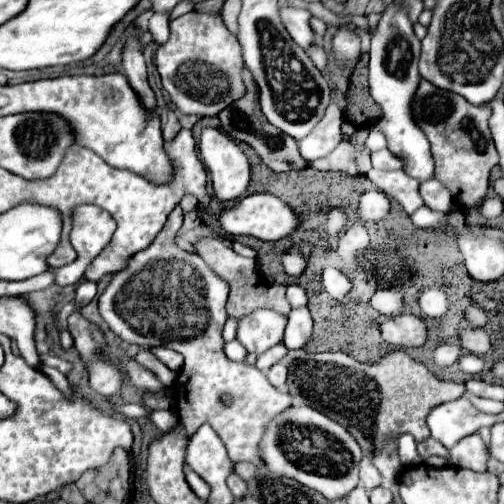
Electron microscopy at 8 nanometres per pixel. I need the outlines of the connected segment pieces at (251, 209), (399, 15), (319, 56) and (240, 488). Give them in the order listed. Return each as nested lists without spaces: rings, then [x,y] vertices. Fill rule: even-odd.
[[[250,194],[232,208],[224,209],[219,215],[219,220],[228,234],[248,234],[268,242],[276,242],[280,238],[290,236],[302,224],[300,216],[274,194]]]
[[[390,4],[376,26],[370,44],[370,94],[382,110],[382,116],[376,126],[386,136],[388,150],[404,160],[404,172],[416,180],[430,180],[430,174],[434,174],[434,160],[430,154],[428,140],[424,132],[416,126],[412,116],[412,98],[416,96],[416,90],[420,86],[418,58],[420,40],[412,32],[412,22],[408,20],[404,10],[396,10],[394,4]],[[416,168],[420,168],[422,174],[416,174]]]
[[[314,44],[314,46],[310,46],[306,52],[308,52],[308,56],[312,58],[312,62],[324,72],[324,70],[326,70],[326,64],[328,64],[328,56],[326,56],[324,48],[322,48],[320,44]]]
[[[236,472],[228,476],[226,484],[228,484],[228,488],[230,488],[230,492],[232,492],[232,496],[234,496],[236,500],[242,500],[242,498],[246,498],[246,496],[248,496],[246,482],[244,482],[244,480],[242,480],[242,478],[240,478]]]

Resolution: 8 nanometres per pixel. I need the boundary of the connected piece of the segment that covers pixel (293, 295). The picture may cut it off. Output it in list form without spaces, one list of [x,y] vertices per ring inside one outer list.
[[[290,284],[286,288],[286,298],[290,302],[292,308],[302,308],[302,306],[308,306],[308,296],[306,296],[306,290],[298,284]]]

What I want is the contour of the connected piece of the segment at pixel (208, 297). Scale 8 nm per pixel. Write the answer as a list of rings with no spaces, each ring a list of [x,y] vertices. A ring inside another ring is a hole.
[[[178,206],[170,214],[170,222],[166,222],[166,226],[154,238],[154,242],[146,250],[132,256],[126,270],[114,274],[110,286],[102,294],[102,318],[106,320],[106,324],[114,334],[118,334],[122,340],[130,344],[138,344],[142,348],[154,348],[164,344],[166,348],[172,348],[184,356],[184,366],[172,386],[172,392],[176,398],[176,410],[180,422],[184,424],[188,436],[192,436],[204,422],[208,422],[222,438],[232,462],[252,462],[256,466],[262,466],[264,462],[260,456],[260,440],[268,424],[278,414],[282,414],[286,408],[292,406],[292,396],[288,392],[280,392],[278,388],[274,388],[256,366],[232,362],[224,354],[222,328],[228,320],[226,314],[228,284],[218,274],[214,274],[214,270],[210,270],[208,264],[198,254],[184,252],[174,244],[174,236],[180,230],[182,220],[184,216]],[[226,390],[232,394],[232,406],[222,406],[218,402],[218,396]]]

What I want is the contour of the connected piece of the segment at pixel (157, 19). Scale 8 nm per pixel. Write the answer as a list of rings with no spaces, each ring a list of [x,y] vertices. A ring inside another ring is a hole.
[[[154,12],[154,16],[150,18],[150,32],[154,34],[154,42],[156,44],[164,44],[168,40],[168,22],[170,16],[168,12]]]

